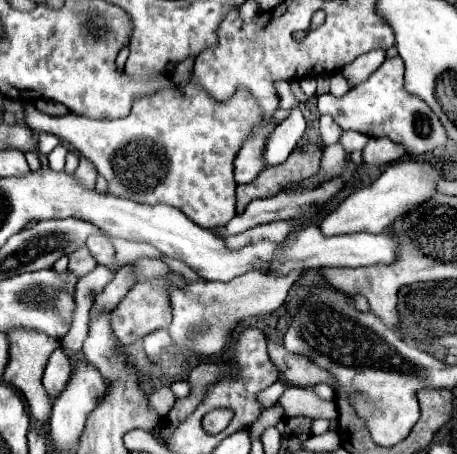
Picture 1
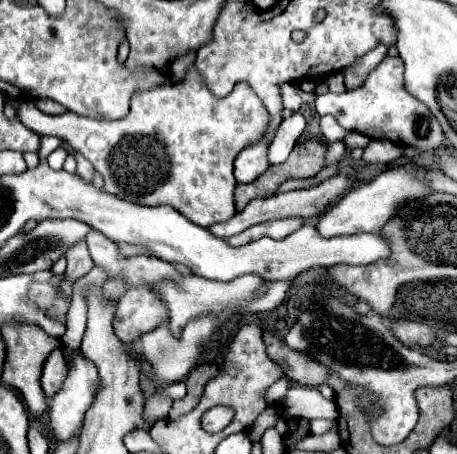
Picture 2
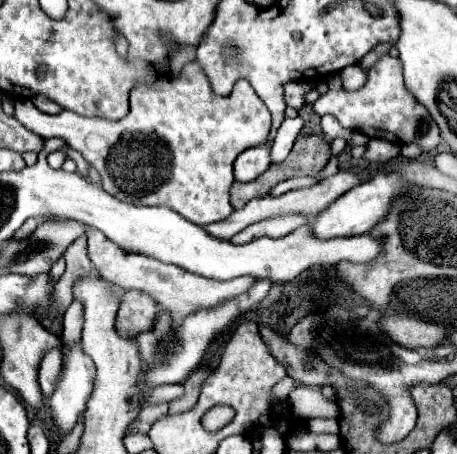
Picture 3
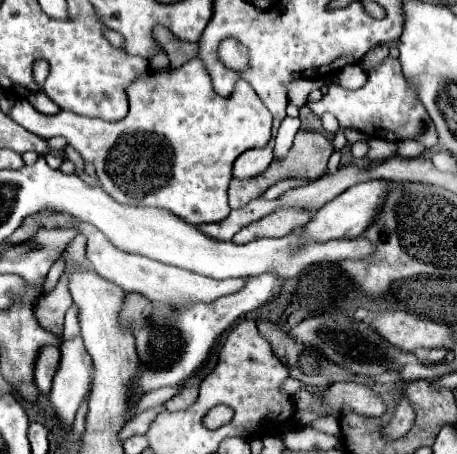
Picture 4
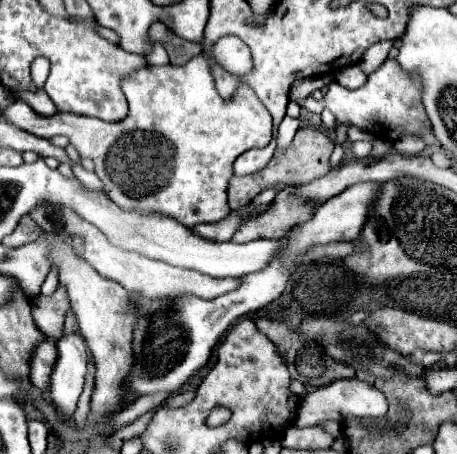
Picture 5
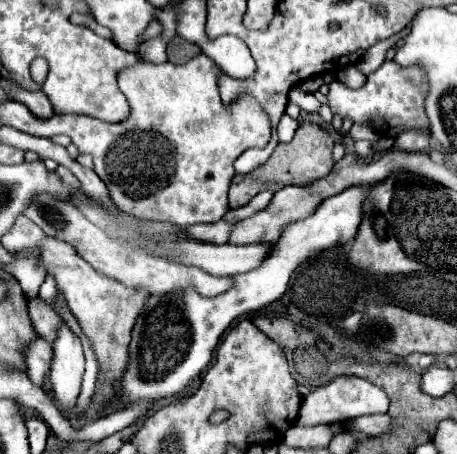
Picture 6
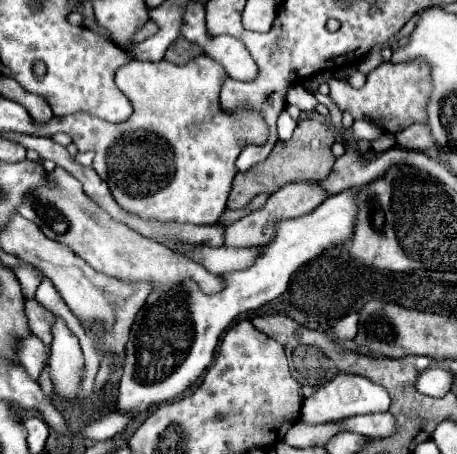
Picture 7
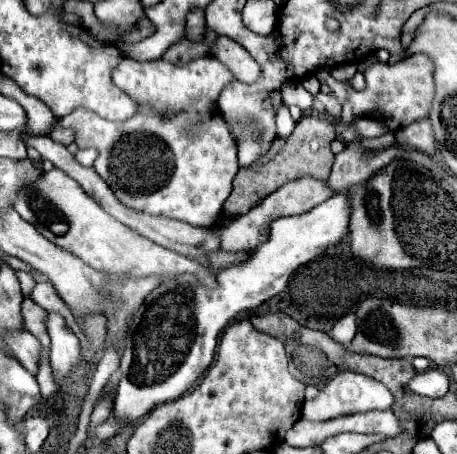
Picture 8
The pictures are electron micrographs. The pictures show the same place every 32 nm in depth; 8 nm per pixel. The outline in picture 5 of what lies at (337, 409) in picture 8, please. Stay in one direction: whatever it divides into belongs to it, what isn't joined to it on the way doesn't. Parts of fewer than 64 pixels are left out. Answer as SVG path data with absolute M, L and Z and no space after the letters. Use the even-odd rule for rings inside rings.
M350 378L350 380L334 380L328 386L316 388L314 392L310 392L300 408L298 408L298 416L296 416L296 424L298 426L314 426L326 420L336 420L342 422L344 418L356 416L356 418L364 418L364 416L384 416L388 412L388 400L386 396L374 388L372 384L358 380L358 378Z

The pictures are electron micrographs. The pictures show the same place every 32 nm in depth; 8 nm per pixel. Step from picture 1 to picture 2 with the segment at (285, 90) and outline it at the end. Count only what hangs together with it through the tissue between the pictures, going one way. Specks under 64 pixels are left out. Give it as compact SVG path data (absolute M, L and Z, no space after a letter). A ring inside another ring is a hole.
M282 84L280 88L282 88L282 96L284 96L284 108L298 110L302 106L300 88L296 84Z

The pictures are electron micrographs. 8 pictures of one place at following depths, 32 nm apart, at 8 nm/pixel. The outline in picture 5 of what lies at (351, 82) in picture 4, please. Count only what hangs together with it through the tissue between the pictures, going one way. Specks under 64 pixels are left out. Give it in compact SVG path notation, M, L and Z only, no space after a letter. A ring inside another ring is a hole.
M354 64L354 66L348 66L348 68L340 70L340 72L336 74L336 80L338 80L342 86L354 90L354 88L364 86L364 82L366 82L366 74Z

